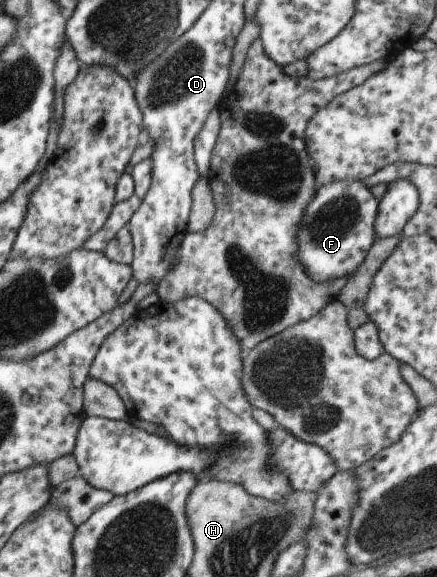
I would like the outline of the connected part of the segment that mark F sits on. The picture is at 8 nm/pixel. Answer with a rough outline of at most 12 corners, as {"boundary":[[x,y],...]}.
{"boundary":[[363,180],[317,187],[295,258],[317,284],[349,280],[376,240]]}

